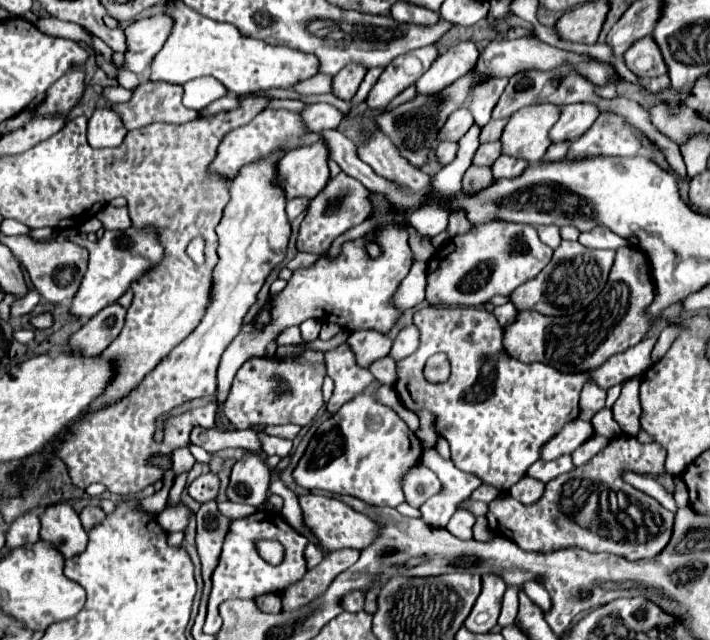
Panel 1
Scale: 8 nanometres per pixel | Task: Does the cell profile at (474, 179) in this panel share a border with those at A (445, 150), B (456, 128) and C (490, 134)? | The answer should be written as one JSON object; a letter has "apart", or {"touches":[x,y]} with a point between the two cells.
{"A":"apart","B":"apart","C":"apart"}

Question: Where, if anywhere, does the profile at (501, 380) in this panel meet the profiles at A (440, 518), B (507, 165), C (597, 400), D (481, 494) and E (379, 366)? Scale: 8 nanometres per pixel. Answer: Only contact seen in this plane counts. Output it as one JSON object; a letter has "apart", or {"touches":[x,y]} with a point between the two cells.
{"A":{"touches":[465,471]},"B":"apart","C":{"touches":[578,398]},"D":{"touches":[491,486]},"E":{"touches":[395,372]}}

